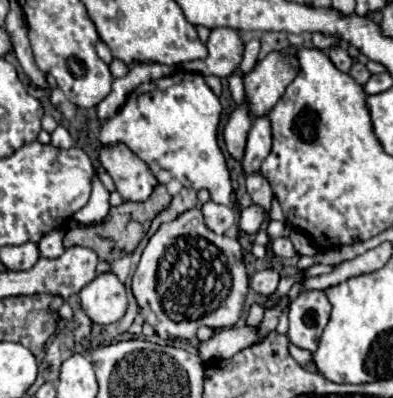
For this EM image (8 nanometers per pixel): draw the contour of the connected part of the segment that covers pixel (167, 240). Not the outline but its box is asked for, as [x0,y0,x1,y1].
[131,208,249,340]

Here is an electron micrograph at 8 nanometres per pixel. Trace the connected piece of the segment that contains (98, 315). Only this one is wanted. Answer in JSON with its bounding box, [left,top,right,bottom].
[79,272,127,324]

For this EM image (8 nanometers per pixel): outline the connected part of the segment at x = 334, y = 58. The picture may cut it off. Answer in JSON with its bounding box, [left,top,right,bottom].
[327,44,353,72]

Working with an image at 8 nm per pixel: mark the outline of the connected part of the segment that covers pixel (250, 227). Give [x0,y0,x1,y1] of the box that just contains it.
[239,204,263,234]

